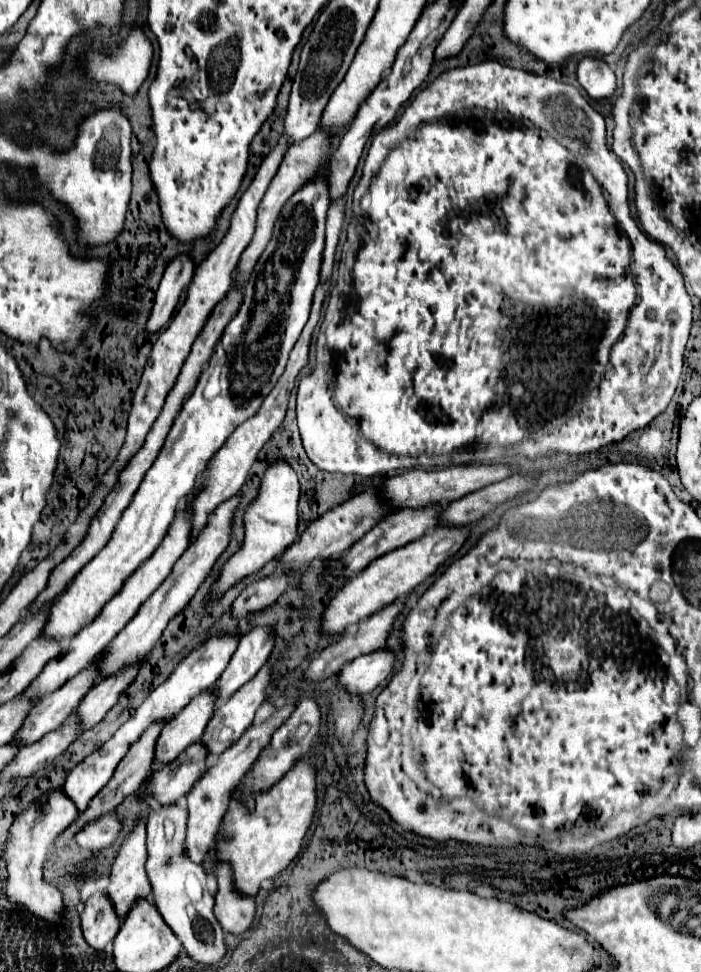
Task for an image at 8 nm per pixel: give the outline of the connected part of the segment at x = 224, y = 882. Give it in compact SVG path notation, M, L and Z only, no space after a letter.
M214 848L210 850L210 854L208 854L208 858L206 858L206 862L202 866L204 866L204 870L208 874L214 874L216 880L218 880L214 914L216 914L218 922L222 924L222 928L226 932L230 932L230 934L236 934L236 936L248 932L248 928L254 922L254 914L256 914L254 898L240 896L234 890L230 866L216 862Z

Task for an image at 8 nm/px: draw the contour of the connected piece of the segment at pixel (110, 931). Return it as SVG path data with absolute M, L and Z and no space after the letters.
M92 894L88 902L84 902L84 912L80 914L82 932L88 946L102 952L118 934L120 920L112 908L112 902L106 894Z

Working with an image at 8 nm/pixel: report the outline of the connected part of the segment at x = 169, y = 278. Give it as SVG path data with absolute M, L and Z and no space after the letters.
M188 254L178 256L170 262L170 266L164 272L164 278L156 290L154 306L146 322L146 332L154 334L160 328L166 326L166 322L172 318L172 312L176 308L176 302L180 298L180 292L184 286L190 284L194 274L194 264Z

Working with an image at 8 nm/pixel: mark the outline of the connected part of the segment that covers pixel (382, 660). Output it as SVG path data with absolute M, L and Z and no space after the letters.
M386 648L358 656L342 668L340 684L352 694L368 694L390 676L394 662L396 654Z

